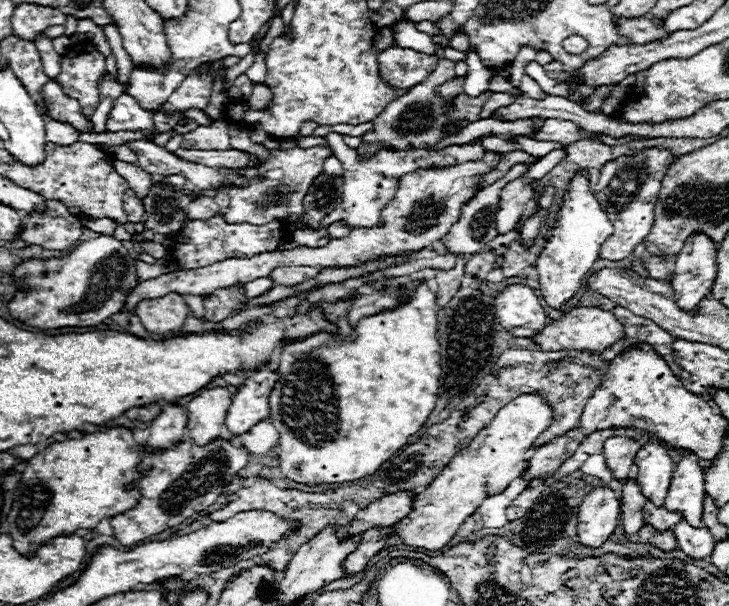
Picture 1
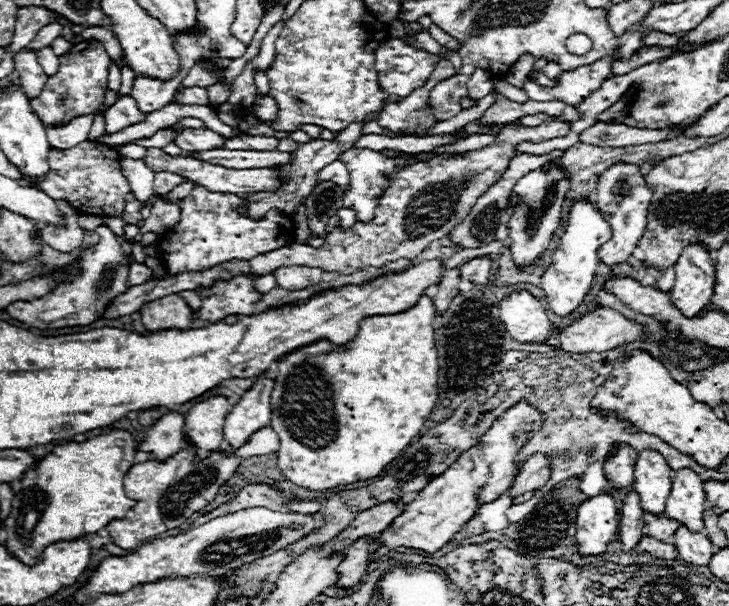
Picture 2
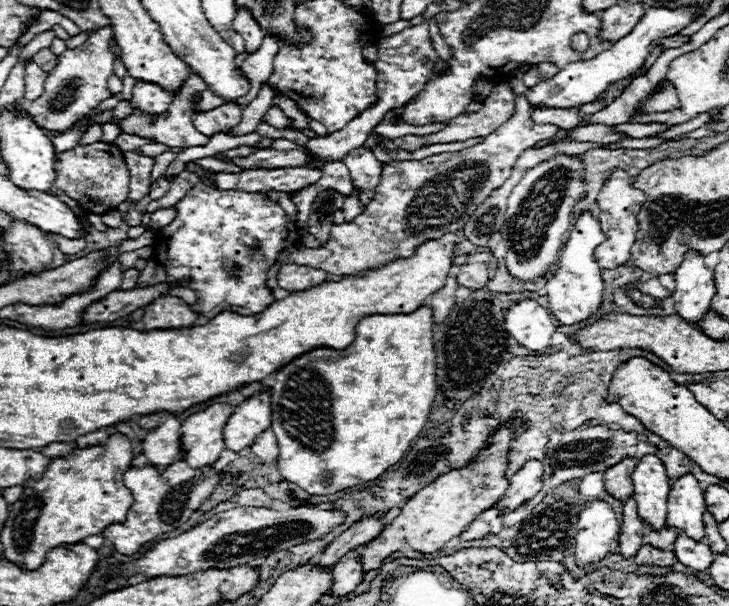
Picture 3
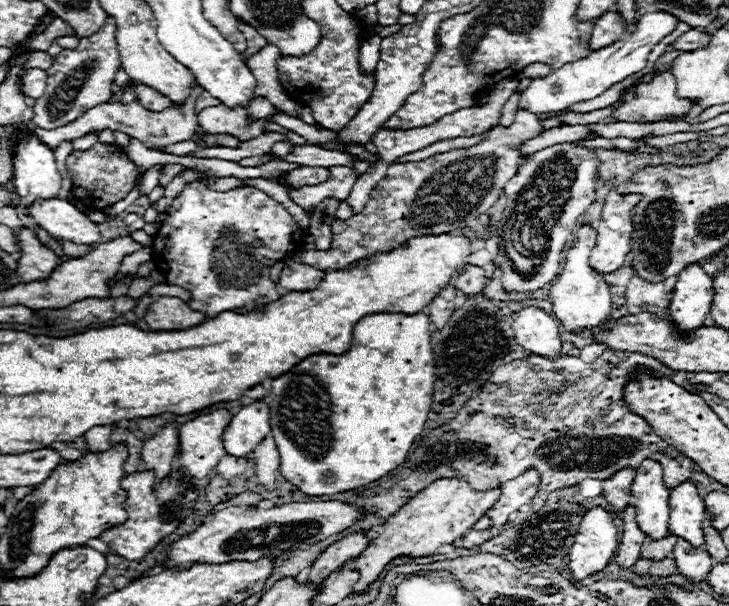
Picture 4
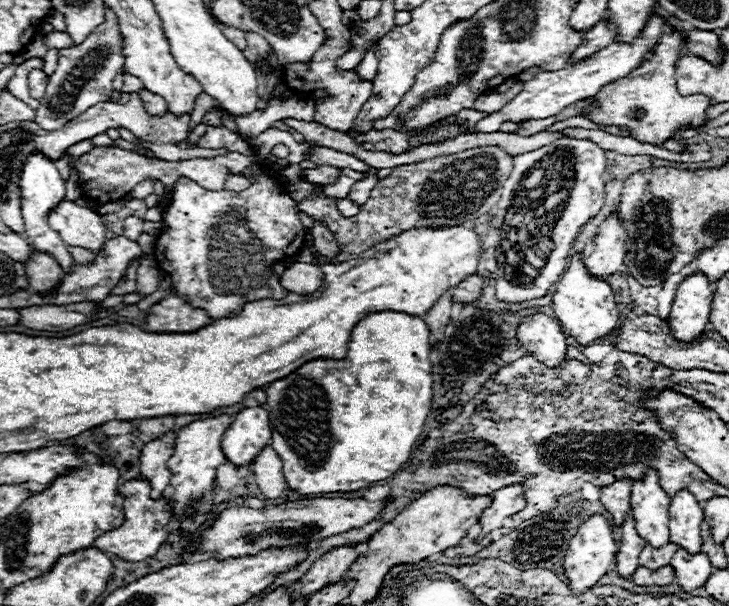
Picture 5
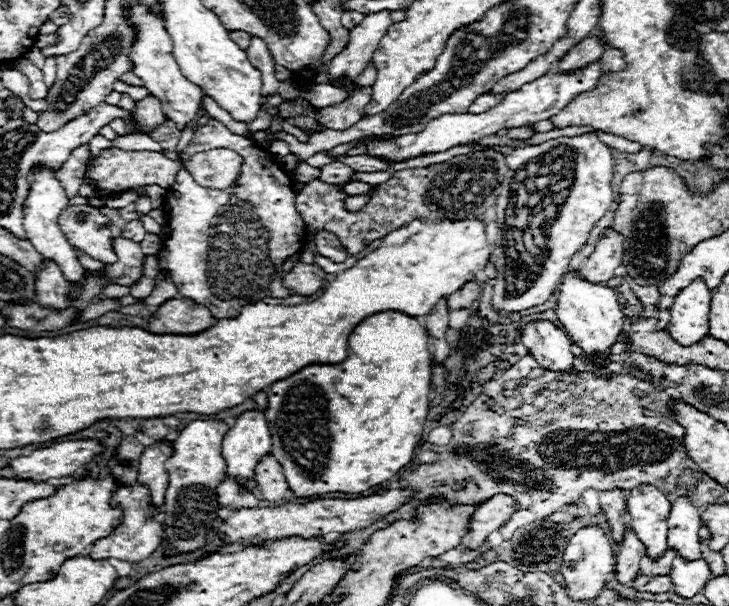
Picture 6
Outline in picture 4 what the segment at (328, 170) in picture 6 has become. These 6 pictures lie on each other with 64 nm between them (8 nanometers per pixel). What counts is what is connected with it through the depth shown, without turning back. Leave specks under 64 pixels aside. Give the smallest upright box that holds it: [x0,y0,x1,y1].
[286,166,330,186]

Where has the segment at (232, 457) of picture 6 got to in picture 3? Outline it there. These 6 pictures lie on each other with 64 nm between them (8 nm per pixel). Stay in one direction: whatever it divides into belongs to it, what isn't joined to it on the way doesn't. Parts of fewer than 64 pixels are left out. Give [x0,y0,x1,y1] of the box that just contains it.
[224,390,270,452]

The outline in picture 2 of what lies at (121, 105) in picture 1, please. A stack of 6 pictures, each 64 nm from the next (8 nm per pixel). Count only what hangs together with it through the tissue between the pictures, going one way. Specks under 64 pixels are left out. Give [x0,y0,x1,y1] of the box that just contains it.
[104,96,146,134]

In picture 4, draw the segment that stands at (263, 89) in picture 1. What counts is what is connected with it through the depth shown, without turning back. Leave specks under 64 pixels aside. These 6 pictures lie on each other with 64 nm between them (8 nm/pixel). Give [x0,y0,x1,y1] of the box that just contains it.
[272,114,338,144]

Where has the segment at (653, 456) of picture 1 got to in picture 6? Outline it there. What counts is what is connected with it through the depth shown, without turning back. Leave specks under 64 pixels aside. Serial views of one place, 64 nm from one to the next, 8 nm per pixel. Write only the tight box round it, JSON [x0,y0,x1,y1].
[626,484,670,560]

